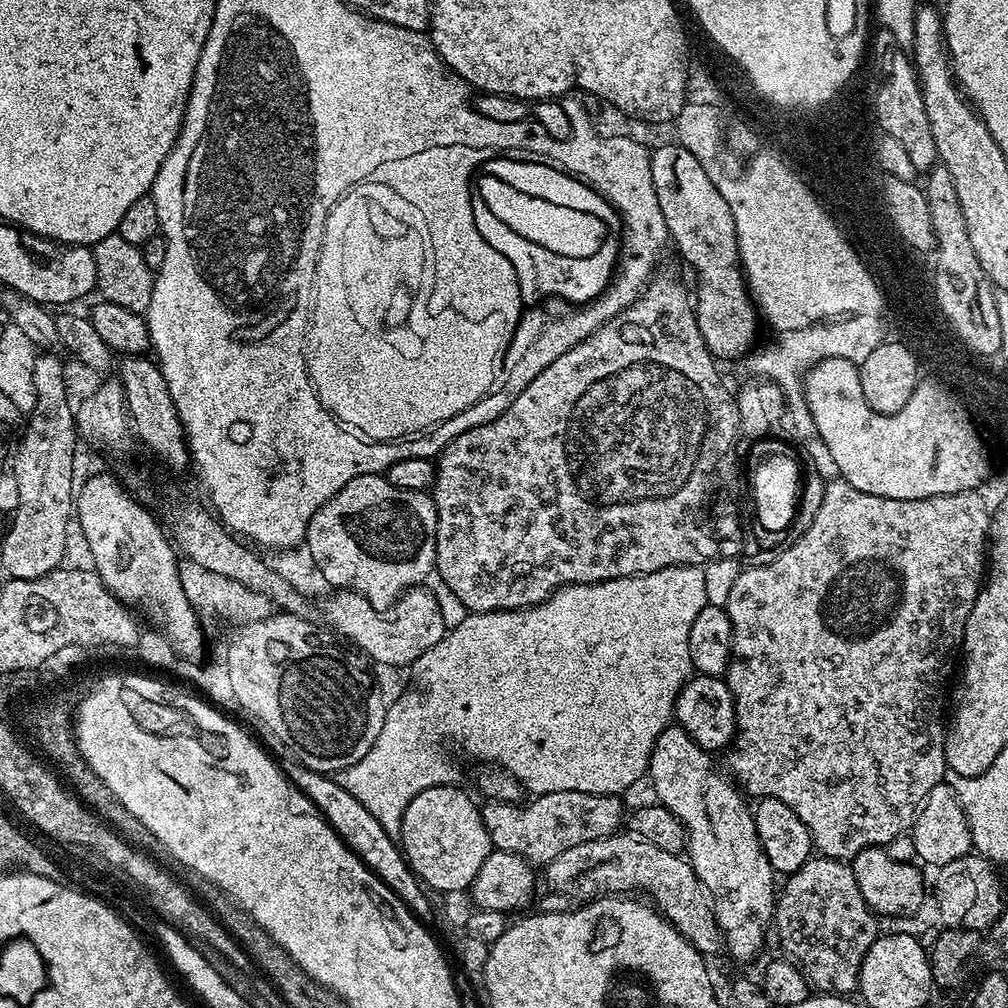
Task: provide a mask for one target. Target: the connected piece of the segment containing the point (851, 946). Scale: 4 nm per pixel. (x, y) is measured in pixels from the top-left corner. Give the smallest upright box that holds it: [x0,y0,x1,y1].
[774,855,878,994]

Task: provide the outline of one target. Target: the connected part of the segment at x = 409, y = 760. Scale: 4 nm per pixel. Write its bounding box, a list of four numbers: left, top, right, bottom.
[334,564,710,838]

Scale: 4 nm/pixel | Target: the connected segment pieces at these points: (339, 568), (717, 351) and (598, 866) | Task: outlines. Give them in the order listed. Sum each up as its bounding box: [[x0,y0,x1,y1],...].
[[306,475,436,610],[651,142,758,357],[543,834,722,954]]

